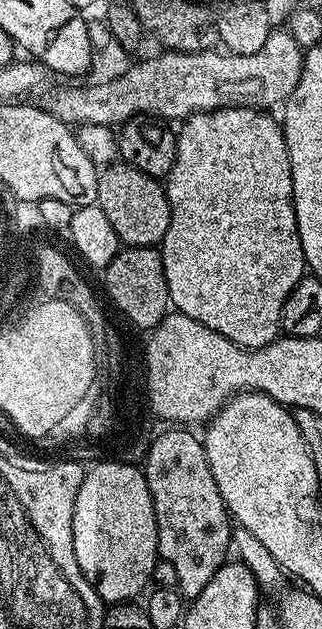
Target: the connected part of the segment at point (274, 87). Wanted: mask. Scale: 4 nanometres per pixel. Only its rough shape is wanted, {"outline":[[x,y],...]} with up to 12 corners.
{"outline":[[280,28],[247,56],[162,52],[102,86],[40,91],[70,128],[268,111],[299,84]]}

